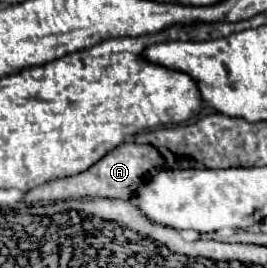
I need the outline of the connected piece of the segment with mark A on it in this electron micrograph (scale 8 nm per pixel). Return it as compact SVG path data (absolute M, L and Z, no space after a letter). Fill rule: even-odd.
M124 142L120 146L116 146L114 150L110 150L104 158L100 158L96 164L92 164L86 172L80 172L76 176L68 176L68 178L58 178L58 180L50 180L46 184L40 184L38 188L32 188L26 192L24 202L26 204L34 204L34 202L64 202L68 198L96 198L96 196L104 196L104 198L130 198L134 188L140 186L144 176L154 176L156 172L160 172L162 166L162 158L160 154L152 148L152 146L140 146L134 142Z

